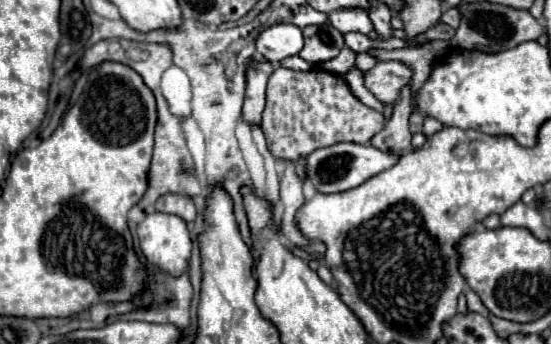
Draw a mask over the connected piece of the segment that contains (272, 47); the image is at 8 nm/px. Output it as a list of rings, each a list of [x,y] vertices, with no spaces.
[[[279,23],[275,27],[267,27],[257,37],[257,53],[271,63],[281,63],[285,57],[297,55],[303,49],[303,35],[299,27],[291,27],[289,23]]]

